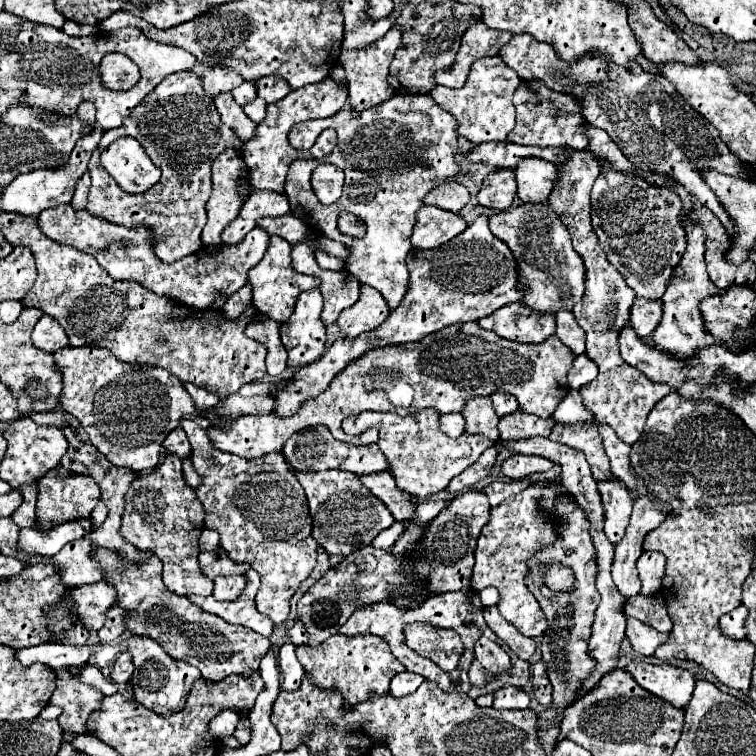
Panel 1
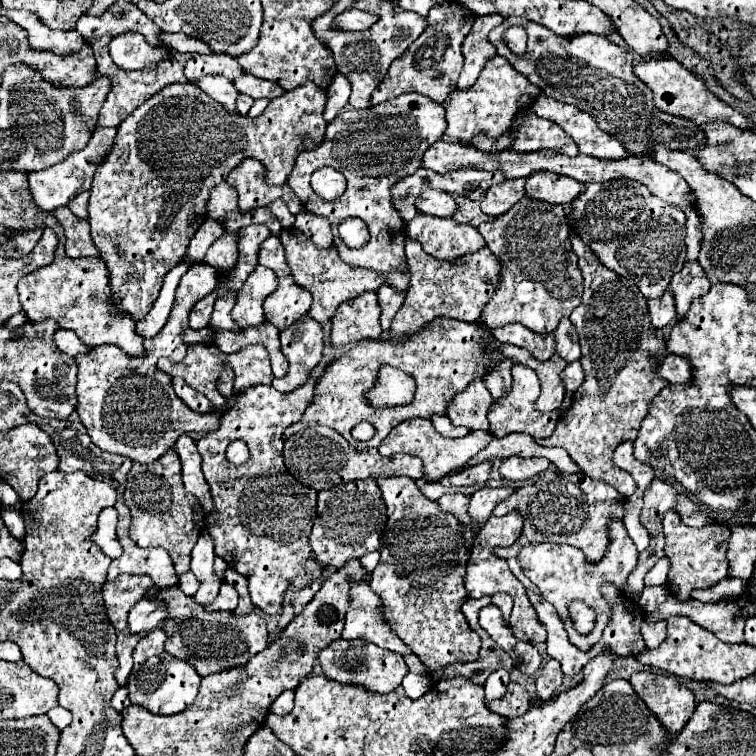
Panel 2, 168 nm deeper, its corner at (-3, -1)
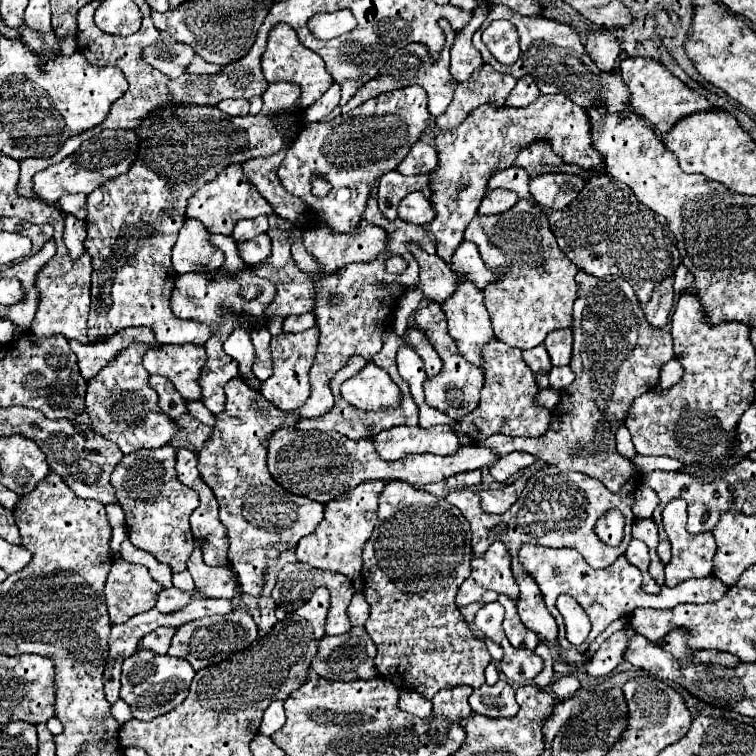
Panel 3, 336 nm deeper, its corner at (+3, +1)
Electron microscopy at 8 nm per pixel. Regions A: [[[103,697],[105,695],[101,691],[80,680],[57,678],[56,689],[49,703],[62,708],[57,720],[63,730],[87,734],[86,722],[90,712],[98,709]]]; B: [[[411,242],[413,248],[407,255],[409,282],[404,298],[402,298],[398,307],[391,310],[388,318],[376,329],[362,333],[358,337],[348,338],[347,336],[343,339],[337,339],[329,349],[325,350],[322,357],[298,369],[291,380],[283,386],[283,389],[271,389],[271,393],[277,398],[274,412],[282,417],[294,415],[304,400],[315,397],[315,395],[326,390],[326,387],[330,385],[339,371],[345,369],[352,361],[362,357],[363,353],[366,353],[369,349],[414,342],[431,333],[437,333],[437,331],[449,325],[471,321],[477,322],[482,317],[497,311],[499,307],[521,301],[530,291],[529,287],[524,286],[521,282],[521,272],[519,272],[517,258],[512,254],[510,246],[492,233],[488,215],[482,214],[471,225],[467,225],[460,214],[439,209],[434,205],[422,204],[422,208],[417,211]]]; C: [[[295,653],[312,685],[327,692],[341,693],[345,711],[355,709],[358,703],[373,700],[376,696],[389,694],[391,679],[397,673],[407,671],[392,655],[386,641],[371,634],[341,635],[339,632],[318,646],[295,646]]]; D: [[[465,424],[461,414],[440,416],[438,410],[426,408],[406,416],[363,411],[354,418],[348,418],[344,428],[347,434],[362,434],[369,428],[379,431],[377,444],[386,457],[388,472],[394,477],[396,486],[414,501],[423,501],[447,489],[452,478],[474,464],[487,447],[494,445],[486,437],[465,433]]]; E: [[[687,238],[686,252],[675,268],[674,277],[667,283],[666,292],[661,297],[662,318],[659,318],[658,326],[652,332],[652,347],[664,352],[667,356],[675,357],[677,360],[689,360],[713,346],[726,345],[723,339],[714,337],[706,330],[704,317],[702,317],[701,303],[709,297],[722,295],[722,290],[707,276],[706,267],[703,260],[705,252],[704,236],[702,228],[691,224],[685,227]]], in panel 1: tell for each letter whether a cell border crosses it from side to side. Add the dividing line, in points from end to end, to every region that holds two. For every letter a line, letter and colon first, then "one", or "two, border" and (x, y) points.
A: one
B: two, border (467, 226), (439, 246), (426, 249), (413, 248)
C: one
D: two, border (441, 416), (439, 418), (440, 428), (449, 436), (457, 437), (464, 432)
E: one

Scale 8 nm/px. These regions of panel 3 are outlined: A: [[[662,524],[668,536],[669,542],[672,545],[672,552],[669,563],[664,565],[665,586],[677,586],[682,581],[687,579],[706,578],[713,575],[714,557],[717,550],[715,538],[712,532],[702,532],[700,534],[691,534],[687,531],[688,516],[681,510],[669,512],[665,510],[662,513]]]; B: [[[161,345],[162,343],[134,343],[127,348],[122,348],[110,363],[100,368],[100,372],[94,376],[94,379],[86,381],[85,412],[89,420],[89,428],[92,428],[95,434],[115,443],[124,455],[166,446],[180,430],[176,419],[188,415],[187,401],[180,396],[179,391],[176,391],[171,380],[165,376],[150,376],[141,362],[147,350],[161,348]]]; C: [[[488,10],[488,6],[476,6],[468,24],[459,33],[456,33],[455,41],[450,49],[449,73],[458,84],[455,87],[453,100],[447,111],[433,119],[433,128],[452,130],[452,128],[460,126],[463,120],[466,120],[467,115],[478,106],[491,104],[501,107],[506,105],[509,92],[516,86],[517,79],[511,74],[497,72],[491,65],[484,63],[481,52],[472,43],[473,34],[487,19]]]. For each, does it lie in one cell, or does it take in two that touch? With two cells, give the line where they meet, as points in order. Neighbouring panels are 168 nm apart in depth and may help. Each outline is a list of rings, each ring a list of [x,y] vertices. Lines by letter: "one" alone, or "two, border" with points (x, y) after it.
A: one
B: two, border (150, 376), (149, 384), (156, 391), (158, 405), (175, 420)
C: two, border (484, 63), (481, 63), (465, 81), (458, 83)

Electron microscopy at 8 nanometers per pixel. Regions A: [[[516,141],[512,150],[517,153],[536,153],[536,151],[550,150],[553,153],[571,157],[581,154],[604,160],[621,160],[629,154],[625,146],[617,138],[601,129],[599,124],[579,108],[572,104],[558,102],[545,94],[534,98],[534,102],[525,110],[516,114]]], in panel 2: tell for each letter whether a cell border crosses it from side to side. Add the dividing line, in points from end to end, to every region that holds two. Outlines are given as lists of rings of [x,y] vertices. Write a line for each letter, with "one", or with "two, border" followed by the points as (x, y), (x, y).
A: two, border (530, 107), (539, 117), (554, 121), (569, 136), (580, 152)

